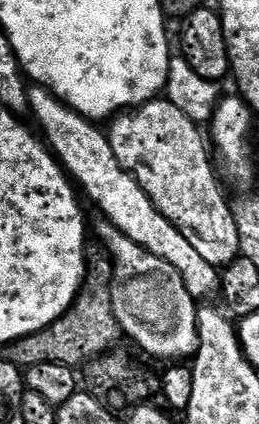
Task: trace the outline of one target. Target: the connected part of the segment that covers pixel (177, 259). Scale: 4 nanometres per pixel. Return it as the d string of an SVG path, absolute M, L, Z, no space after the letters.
M29 85L27 92L30 117L40 125L39 133L43 141L56 155L57 162L68 171L69 178L82 191L83 197L90 198L104 213L101 215L139 247L166 260L182 276L183 284L192 298L200 302L209 299L206 297L212 294L214 296L220 288L219 269L203 260L190 242L174 228L174 224L154 208L153 201L138 184L138 180L134 180L134 176L130 176L130 172L118 164L118 156L114 156L114 148L107 133L97 123L67 106L45 86Z

